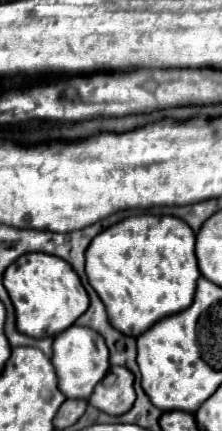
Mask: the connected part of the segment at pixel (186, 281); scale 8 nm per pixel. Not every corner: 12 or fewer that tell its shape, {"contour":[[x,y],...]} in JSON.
{"contour":[[127,217],[85,273],[113,327],[137,337],[193,303],[195,233]]}

